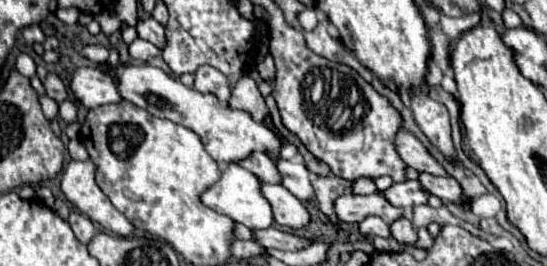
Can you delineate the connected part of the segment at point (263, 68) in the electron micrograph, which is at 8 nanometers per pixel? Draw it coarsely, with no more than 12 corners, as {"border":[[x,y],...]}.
{"border":[[271,56],[257,66],[267,84],[275,80],[275,64]]}

